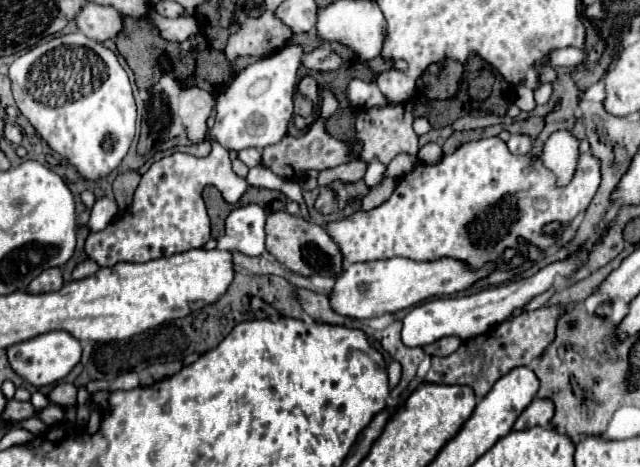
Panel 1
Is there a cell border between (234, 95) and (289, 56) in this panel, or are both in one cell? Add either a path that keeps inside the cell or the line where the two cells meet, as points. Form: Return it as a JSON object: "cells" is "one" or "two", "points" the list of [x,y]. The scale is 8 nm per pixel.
{"cells":"one","points":[[248,81]]}

